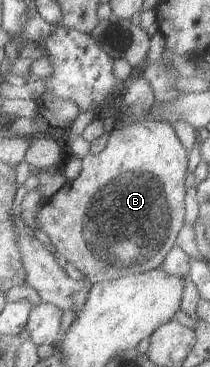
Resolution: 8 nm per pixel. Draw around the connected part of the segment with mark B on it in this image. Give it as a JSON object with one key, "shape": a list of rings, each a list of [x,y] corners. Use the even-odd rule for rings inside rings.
{"shape":[[[149,119],[145,122],[134,122],[129,124],[119,124],[117,123],[115,128],[110,132],[110,139],[107,145],[107,148],[101,152],[101,154],[98,154],[96,156],[87,156],[84,158],[84,169],[82,170],[81,176],[79,178],[76,178],[75,180],[67,180],[65,184],[54,194],[53,197],[51,197],[43,206],[41,206],[41,209],[39,210],[37,214],[37,222],[38,226],[43,229],[47,234],[50,236],[53,244],[55,244],[56,250],[64,256],[64,258],[67,260],[67,262],[70,262],[76,268],[85,276],[87,277],[94,285],[97,283],[102,283],[105,281],[112,281],[121,277],[126,277],[127,275],[134,275],[137,273],[144,273],[153,269],[159,269],[163,266],[164,261],[169,256],[171,250],[174,249],[175,242],[177,242],[177,236],[179,236],[179,232],[181,232],[181,228],[183,228],[183,212],[185,211],[185,214],[187,214],[187,210],[184,210],[185,204],[185,196],[187,196],[187,176],[189,176],[189,151],[187,150],[187,147],[183,144],[183,141],[179,138],[178,131],[175,130],[175,127],[173,124],[171,124],[169,121],[161,121],[156,119]]]}

